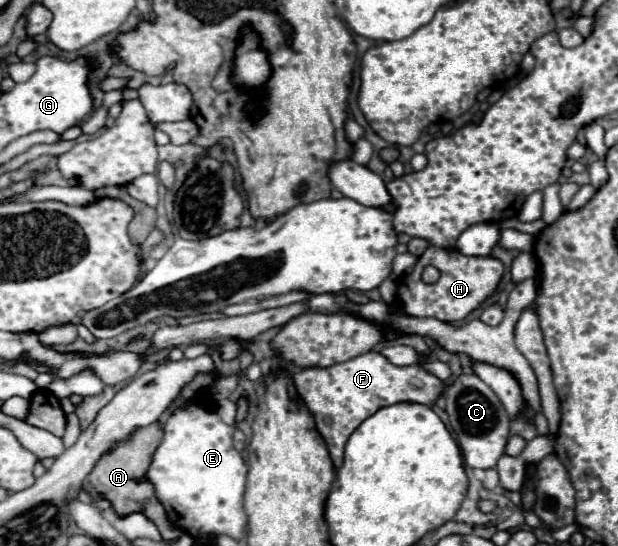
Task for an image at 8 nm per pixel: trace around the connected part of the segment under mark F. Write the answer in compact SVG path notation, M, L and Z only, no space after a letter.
M368 351L364 355L358 355L350 361L326 369L316 367L316 369L298 371L292 375L292 381L298 391L298 397L306 403L308 411L314 415L316 431L326 441L328 453L336 469L342 465L344 445L348 437L366 417L376 413L380 407L394 405L400 401L416 401L416 403L432 405L444 393L446 387L436 375L428 373L422 365L398 367L392 365L378 351Z

